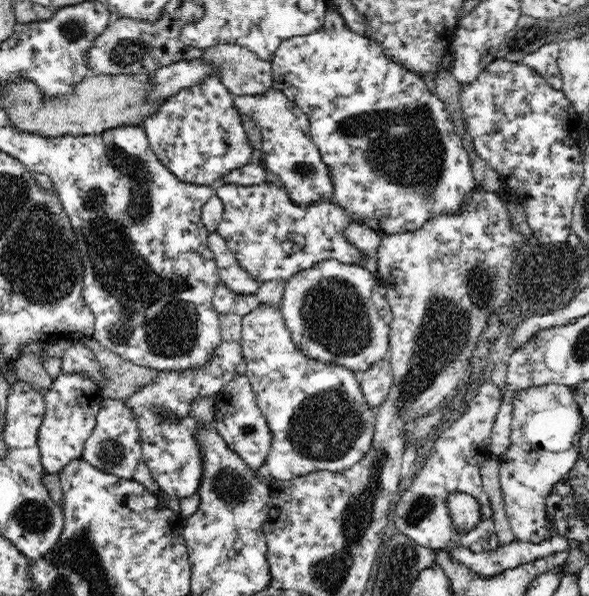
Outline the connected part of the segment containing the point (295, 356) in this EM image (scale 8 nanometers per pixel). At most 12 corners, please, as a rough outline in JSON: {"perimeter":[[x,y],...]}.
{"perimeter":[[279,305],[242,316],[273,480],[372,447],[358,373],[306,357]]}

